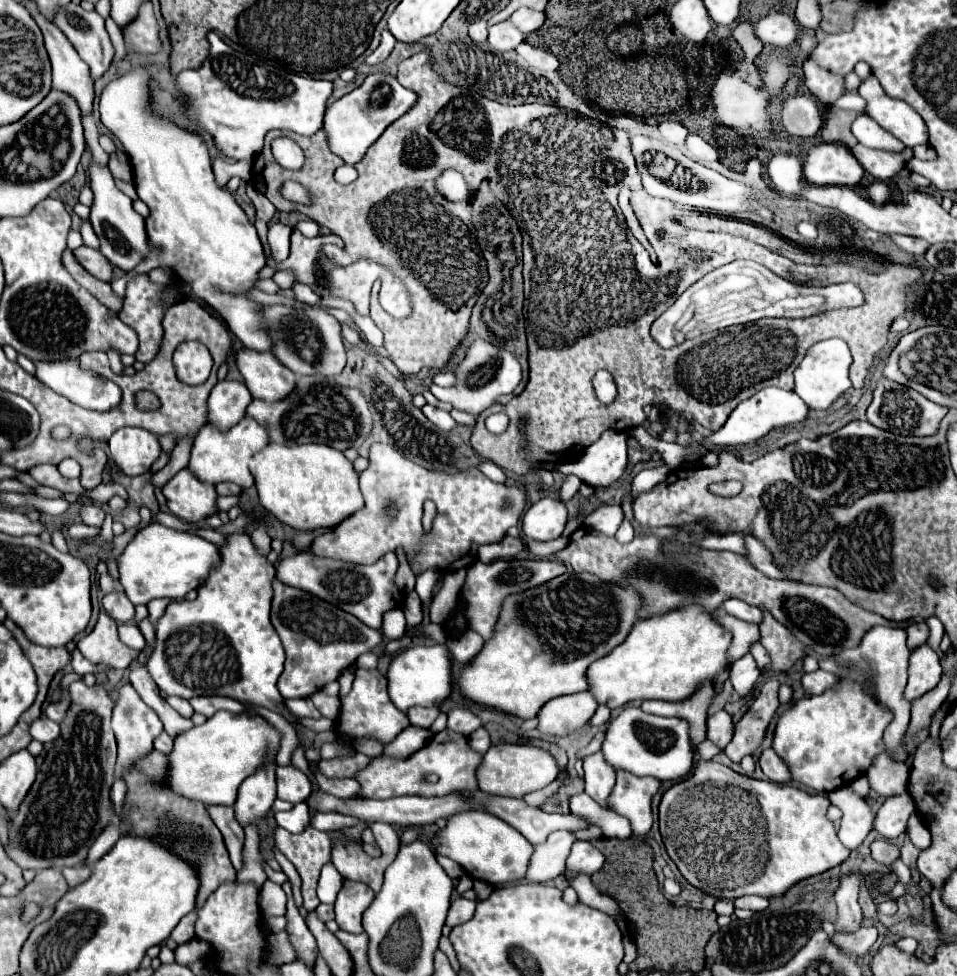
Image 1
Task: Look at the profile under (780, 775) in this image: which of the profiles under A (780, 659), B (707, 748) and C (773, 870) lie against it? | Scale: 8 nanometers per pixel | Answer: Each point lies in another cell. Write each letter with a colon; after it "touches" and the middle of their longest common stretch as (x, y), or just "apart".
A: apart
B: apart
C: touches (777, 782)

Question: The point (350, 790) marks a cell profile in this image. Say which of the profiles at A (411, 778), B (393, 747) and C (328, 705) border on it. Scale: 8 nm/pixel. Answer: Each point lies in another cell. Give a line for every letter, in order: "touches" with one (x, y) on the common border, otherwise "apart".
A: touches (359, 784)
B: apart
C: apart

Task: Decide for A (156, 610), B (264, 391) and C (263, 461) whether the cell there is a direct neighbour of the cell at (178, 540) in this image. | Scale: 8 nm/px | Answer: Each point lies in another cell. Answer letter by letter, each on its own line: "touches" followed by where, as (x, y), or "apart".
A: touches (157, 598)
B: apart
C: apart

